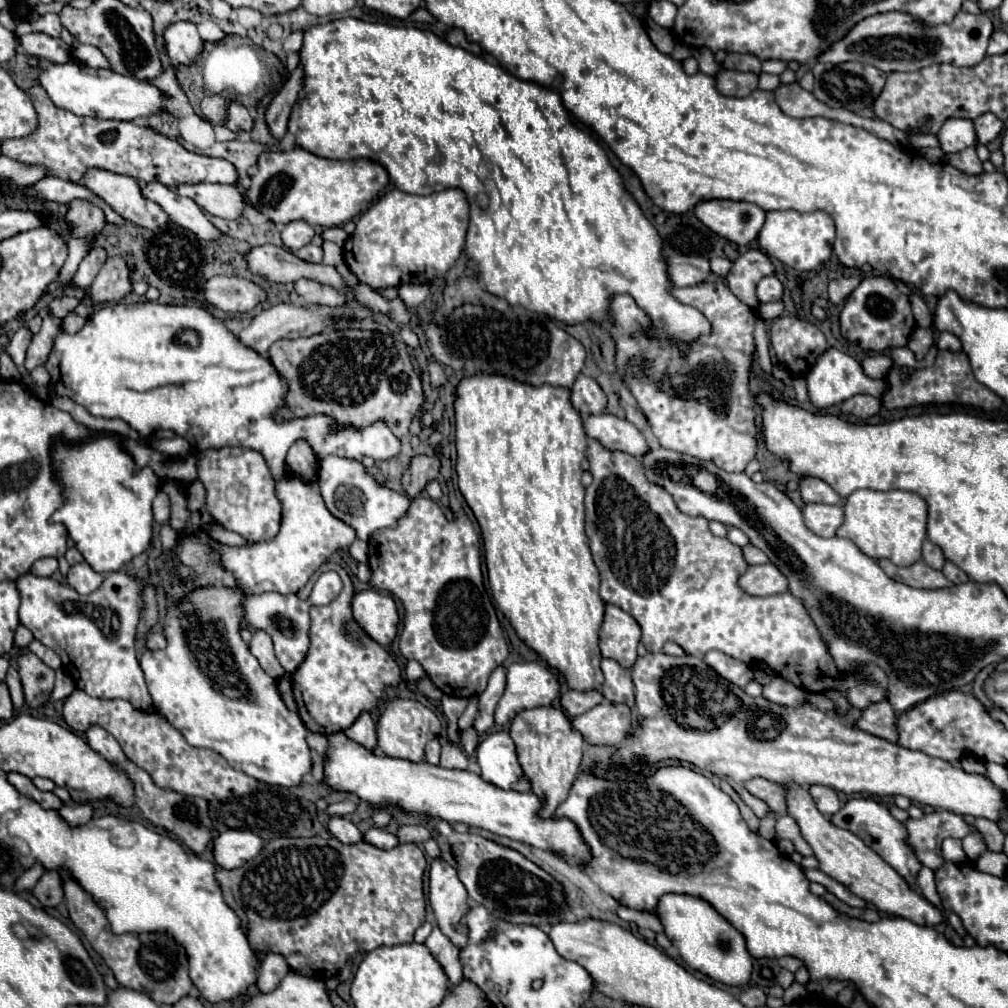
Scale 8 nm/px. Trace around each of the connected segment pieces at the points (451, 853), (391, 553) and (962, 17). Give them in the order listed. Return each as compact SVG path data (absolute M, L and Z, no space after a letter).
M443 819L435 821L431 835L441 849L441 859L447 863L453 863L455 859L457 875L469 897L483 905L495 919L513 925L535 925L543 929L565 921L569 905L565 901L563 885L519 851L497 845L495 841L489 841L477 833L457 833L451 823Z
M417 497L411 501L405 517L391 529L379 529L369 539L369 585L381 591L389 591L401 599L405 607L403 633L399 637L399 649L403 657L415 659L423 665L429 679L445 693L453 697L473 697L485 691L487 679L495 667L499 667L509 655L505 633L499 625L491 597L485 591L481 575L479 537L467 515L453 521L445 517L437 501L429 497Z
M959 11L949 25L923 27L909 13L877 13L865 17L849 33L835 41L827 51L823 51L817 61L823 63L845 63L845 61L861 61L873 65L885 73L891 71L919 71L933 63L953 63L959 67L975 67L983 61L987 51L987 41L993 33L993 25L985 13L971 15L967 11Z

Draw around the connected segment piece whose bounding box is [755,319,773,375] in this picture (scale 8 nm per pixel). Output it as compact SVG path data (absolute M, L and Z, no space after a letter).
M763 319L757 321L755 329L755 343L757 343L757 355L759 355L759 365L765 375L771 375L771 359L769 359L769 337L767 337L767 323Z

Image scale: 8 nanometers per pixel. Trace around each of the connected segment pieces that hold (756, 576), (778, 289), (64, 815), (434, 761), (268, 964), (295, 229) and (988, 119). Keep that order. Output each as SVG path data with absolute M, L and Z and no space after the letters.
M773 563L749 567L749 569L741 575L739 585L741 585L749 595L759 595L759 597L785 593L785 591L789 589L787 577L785 577Z
M767 275L759 281L757 285L757 299L761 303L773 303L773 301L779 301L783 295L783 285L781 281L775 277L775 275Z
M83 803L83 805L63 805L59 809L59 815L61 819L71 825L71 827L81 827L81 825L87 825L91 815L93 815L93 807L89 803Z
M437 739L429 741L429 745L425 747L425 761L431 765L439 765L439 753L441 753L441 745Z
M269 953L261 959L259 963L259 969L257 969L257 989L261 993L269 993L273 991L281 977L285 977L285 973L289 973L289 965L285 965L285 959L281 955L275 955L275 953Z
M291 221L283 227L281 231L281 239L283 239L283 245L291 251L297 251L305 245L311 243L311 239L315 237L315 231L311 225L307 225L305 221Z
M983 113L977 119L973 119L975 125L975 135L977 135L977 143L991 143L1003 129L1003 123L993 115L993 113Z

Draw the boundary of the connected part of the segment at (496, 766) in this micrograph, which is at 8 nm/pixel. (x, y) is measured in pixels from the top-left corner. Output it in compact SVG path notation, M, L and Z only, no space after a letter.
M507 731L491 733L477 747L477 763L481 777L501 789L513 789L521 793L531 791L531 783L523 781L523 769L517 761L515 743Z

